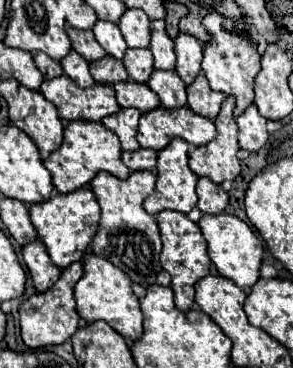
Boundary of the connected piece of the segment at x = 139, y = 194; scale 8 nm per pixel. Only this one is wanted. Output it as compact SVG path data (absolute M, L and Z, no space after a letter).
M135 171L129 179L121 181L109 173L99 173L91 181L91 189L101 205L101 223L93 239L93 255L111 261L115 267L125 271L133 283L149 287L157 283L157 275L163 271L159 263L161 239L159 227L153 215L143 209L143 201L155 189L155 175L151 171Z

